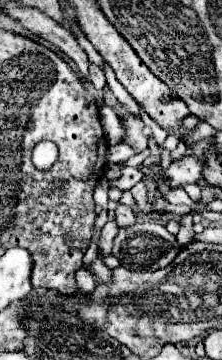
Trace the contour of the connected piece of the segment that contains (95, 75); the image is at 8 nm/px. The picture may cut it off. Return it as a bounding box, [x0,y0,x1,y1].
[89,63,105,91]

